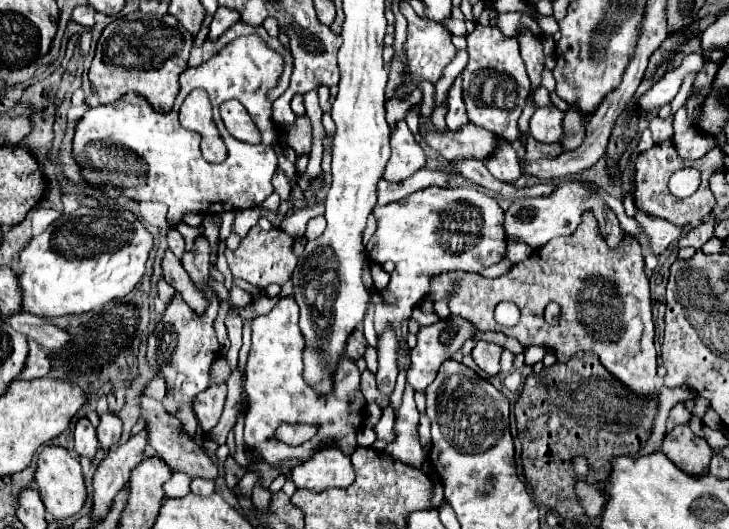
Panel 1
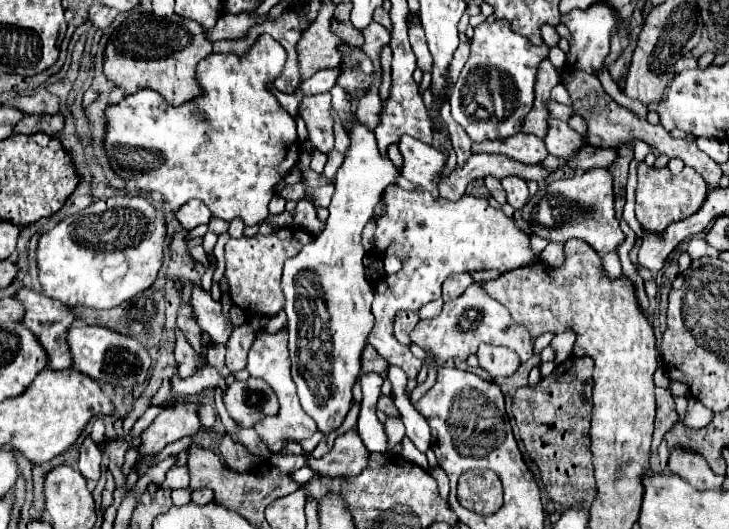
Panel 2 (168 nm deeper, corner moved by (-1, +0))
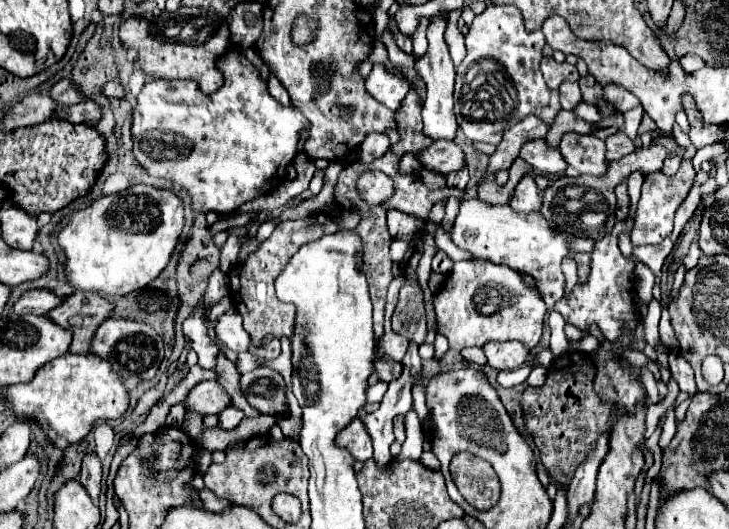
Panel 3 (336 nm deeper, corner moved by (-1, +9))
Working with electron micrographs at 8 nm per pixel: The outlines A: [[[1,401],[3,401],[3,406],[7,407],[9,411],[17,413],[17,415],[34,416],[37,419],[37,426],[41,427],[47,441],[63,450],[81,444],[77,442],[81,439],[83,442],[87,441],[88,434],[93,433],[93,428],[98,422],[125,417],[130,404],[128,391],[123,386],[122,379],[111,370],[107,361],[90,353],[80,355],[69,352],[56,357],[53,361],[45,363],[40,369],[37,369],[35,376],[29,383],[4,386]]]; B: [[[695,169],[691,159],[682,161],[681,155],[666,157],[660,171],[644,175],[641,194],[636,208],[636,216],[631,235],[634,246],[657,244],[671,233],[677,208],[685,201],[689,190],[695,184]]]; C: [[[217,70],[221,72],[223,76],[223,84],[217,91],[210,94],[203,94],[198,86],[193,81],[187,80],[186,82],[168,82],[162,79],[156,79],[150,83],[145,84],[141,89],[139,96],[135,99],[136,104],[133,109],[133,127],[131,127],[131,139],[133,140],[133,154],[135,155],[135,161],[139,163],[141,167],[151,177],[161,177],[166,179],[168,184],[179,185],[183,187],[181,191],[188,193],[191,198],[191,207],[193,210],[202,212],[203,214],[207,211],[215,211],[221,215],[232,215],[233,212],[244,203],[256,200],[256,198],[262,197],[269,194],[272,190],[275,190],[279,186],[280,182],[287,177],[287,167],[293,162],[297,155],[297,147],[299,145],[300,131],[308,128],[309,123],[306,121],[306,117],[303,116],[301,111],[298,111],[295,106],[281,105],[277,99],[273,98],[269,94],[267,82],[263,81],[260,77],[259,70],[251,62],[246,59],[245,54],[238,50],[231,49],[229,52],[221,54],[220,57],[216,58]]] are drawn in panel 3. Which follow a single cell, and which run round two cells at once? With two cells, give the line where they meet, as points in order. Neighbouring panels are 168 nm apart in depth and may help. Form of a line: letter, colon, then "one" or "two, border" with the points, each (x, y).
A: one
B: two, border (682, 161), (673, 174), (668, 175), (660, 170)
C: one

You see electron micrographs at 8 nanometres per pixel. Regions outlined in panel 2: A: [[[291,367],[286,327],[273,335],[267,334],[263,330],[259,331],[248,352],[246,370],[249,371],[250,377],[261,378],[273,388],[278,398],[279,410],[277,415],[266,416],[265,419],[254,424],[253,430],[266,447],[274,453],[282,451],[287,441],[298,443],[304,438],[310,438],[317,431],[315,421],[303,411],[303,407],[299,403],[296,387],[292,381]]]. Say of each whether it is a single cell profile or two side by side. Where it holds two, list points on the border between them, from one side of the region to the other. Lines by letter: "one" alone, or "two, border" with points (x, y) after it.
A: one

